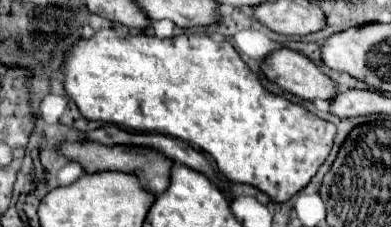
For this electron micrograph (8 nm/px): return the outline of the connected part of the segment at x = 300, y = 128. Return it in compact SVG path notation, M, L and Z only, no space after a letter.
M111 28L105 30L97 30L91 40L79 40L73 48L71 54L67 54L65 58L65 92L75 100L75 104L79 106L81 114L87 120L101 120L101 122L111 122L117 126L125 126L131 130L141 130L141 132L161 132L167 136L175 136L179 140L185 140L189 144L195 144L197 148L201 148L203 152L211 154L213 160L219 166L219 172L229 180L229 182L241 182L241 184L251 184L257 190L261 190L263 194L267 194L273 202L287 202L291 196L295 196L299 190L303 190L311 178L317 174L319 166L327 160L331 148L333 148L333 140L335 140L335 132L337 128L327 122L317 118L313 112L309 112L307 108L303 108L301 104L293 104L283 96L277 96L273 92L269 92L259 76L255 72L251 72L247 68L247 64L239 58L239 54L235 52L235 48L227 42L227 40L215 40L211 36L197 36L197 34L183 34L183 36L175 36L175 38L165 38L165 40L157 40L155 36L143 36L143 34L129 34L127 38L119 38Z

